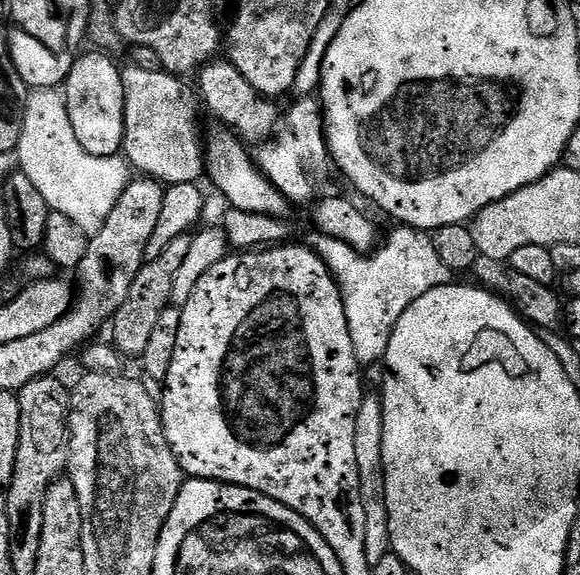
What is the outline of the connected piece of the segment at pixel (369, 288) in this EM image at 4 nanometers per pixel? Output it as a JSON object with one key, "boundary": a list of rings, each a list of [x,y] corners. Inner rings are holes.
{"boundary":[[[399,225],[399,230],[390,234],[384,250],[379,249],[371,253],[371,258],[364,258],[349,242],[337,243],[338,259],[332,262],[332,273],[338,279],[338,286],[342,289],[342,297],[346,300],[346,312],[350,315],[350,331],[354,337],[354,346],[358,350],[358,357],[363,363],[369,364],[377,358],[385,359],[390,352],[390,341],[398,321],[424,292],[432,292],[432,288],[447,285],[451,281],[451,267],[448,266],[438,251],[438,243],[425,229],[415,228],[413,225]]]}

